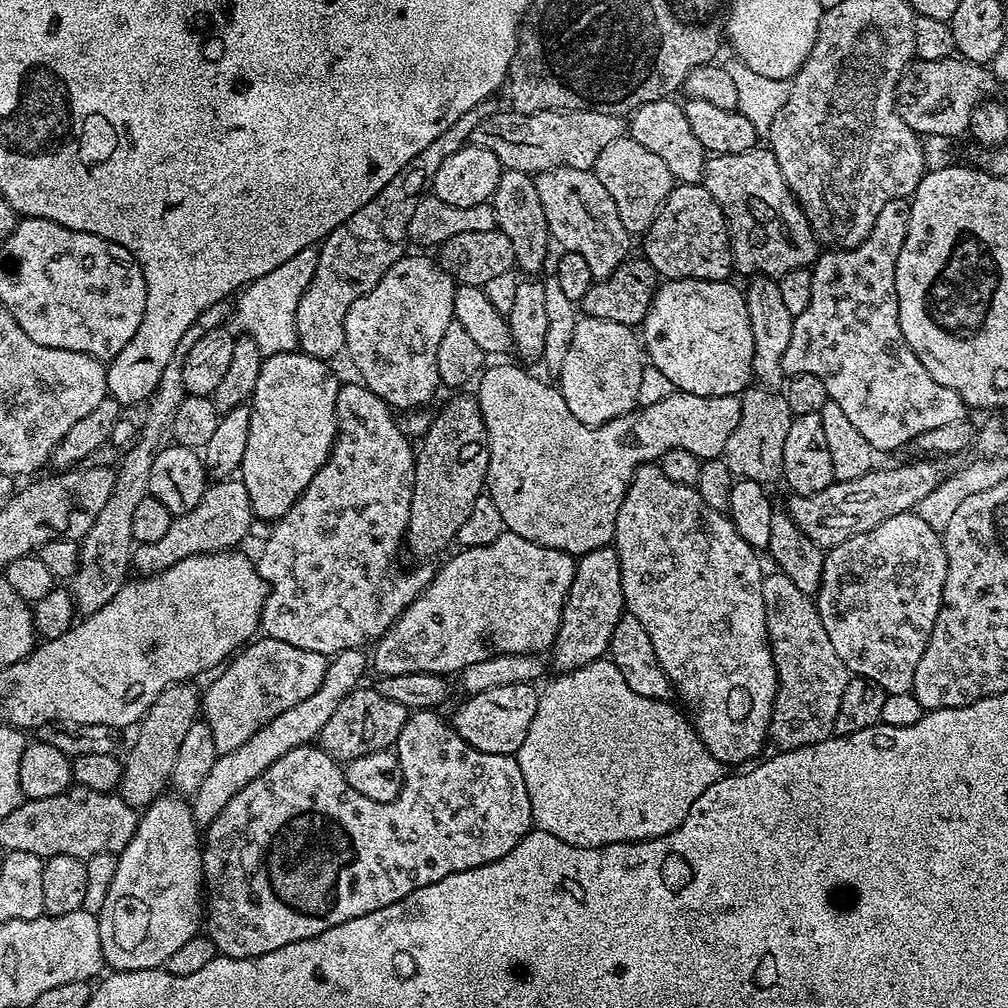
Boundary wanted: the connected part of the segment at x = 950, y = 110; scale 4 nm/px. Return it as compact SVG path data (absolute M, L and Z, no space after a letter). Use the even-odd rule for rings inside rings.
M953 54L941 60L920 60L913 63L910 72L916 75L916 80L905 79L896 89L896 107L900 109L900 116L921 137L930 135L946 135L955 138L969 131L972 115L981 100L997 95L998 81L992 73L991 67L982 64L971 64L969 60Z

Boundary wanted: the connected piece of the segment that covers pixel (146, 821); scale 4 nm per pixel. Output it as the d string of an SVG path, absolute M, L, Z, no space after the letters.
M165 794L153 801L143 809L136 821L134 838L118 853L116 861L118 870L114 870L110 894L106 894L106 902L98 913L105 965L117 972L167 965L170 954L182 950L190 938L198 935L206 916L202 832L192 817L191 803L176 794Z

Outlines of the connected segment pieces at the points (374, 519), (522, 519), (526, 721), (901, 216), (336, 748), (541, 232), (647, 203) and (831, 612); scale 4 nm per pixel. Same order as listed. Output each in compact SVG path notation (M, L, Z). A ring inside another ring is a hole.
M363 382L356 384L341 383L336 403L336 440L332 443L332 452L328 461L314 474L310 486L290 506L290 510L282 519L271 525L272 533L264 544L264 553L258 559L258 571L262 579L268 584L268 597L262 610L260 626L264 636L274 638L278 642L290 642L290 646L298 646L298 650L310 650L329 658L342 650L364 648L380 639L386 630L394 623L406 609L412 605L434 575L433 569L428 566L416 566L413 572L396 572L396 551L402 548L406 540L408 519L410 518L410 502L412 501L412 487L414 486L414 470L416 469L416 453L413 441L404 431L397 413L388 407L388 404L378 394L371 392Z
M519 363L485 367L474 395L488 431L488 479L486 494L498 506L505 529L538 546L568 552L573 558L590 550L609 547L616 535L618 510L636 471L643 464L659 461L666 450L681 448L701 460L714 460L723 453L742 414L740 396L699 396L673 391L654 406L637 407L605 424L592 428L578 422L566 406L559 387L531 376Z
M532 684L494 686L494 690L482 690L482 694L468 696L450 716L452 729L467 744L486 754L513 755L522 746L526 730L530 730L530 722L534 722L534 714L538 710L540 697L534 689Z
M907 199L886 202L886 206L882 206L882 214L878 214L878 222L874 226L874 230L870 230L868 237L857 248L840 246L835 250L824 250L828 252L821 251L817 255L815 264L811 265L810 303L806 306L806 310L802 310L802 314L794 317L790 346L786 346L786 354L782 354L782 370L785 377L814 374L814 378L822 378L822 386L826 386L828 399L838 402L838 406L842 406L842 411L850 417L851 424L865 436L866 442L870 442L870 446L877 453L892 452L895 448L902 447L903 444L904 447L911 445L912 440L918 438L918 434L922 434L926 430L935 430L938 426L947 426L950 422L958 422L965 419L966 416L964 399L958 394L954 394L954 390L942 386L942 382L934 382L934 378L930 378L926 366L922 366L922 362L918 362L918 354L914 354L914 350L910 350L910 346L902 334L902 326L898 318L898 290L894 286L894 270L898 266L898 254L902 254L902 242L906 242L906 234L910 230L911 213L912 205Z
M358 687L346 694L346 698L342 698L338 710L334 710L334 715L326 722L326 726L322 726L318 737L319 747L338 762L362 758L362 754L383 752L395 745L409 715L410 709L398 706L398 702L390 702L390 698L382 698L382 694L378 694L375 687Z
M513 168L501 171L500 181L491 198L491 206L496 215L496 226L499 232L510 238L516 255L516 268L524 274L540 274L548 260L548 223L546 210L542 210L542 198L538 198L536 181L527 172Z
M627 134L619 136L600 151L594 171L598 182L602 182L610 198L614 198L614 206L618 206L618 218L622 218L622 226L626 226L630 234L647 232L650 222L654 222L658 210L674 187L666 162L662 162L662 158L658 158L651 150L646 150L646 146L638 146L638 142L634 142Z
M911 511L894 514L894 518L878 522L874 530L854 534L854 538L831 549L824 557L822 582L814 599L830 643L849 673L878 682L884 692L893 696L912 690L914 670L918 670L918 661L926 650L926 642L930 642L945 586L946 550L941 533Z

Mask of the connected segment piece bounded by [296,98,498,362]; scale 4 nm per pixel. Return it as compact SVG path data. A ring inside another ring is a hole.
M495 99L483 100L478 106L466 110L450 130L443 132L422 154L414 154L382 190L362 210L354 210L342 226L335 228L319 245L318 266L314 270L314 278L310 278L310 286L306 286L306 294L302 294L302 302L298 302L298 348L325 362L332 362L336 355L345 351L346 342L346 310L362 298L362 294L370 294L374 286L406 254L408 244L408 227L410 217L418 202L432 192L434 178L438 174L442 162L450 158L458 149L464 147L472 139L474 126L497 111Z

